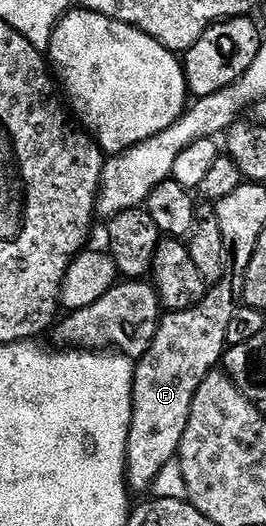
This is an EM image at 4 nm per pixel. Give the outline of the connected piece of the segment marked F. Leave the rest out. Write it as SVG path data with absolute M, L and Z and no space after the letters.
M224 279L208 288L199 305L176 313L167 311L160 316L153 347L138 358L135 367L131 430L127 440L128 490L146 494L157 475L161 475L161 467L176 460L185 423L189 423L193 395L197 395L197 387L222 362L228 348L229 322L242 299L242 282Z

